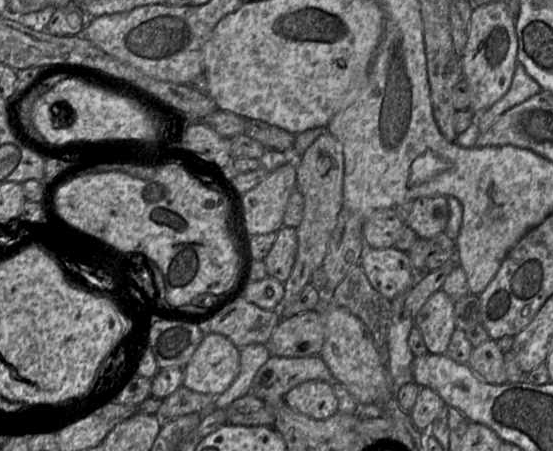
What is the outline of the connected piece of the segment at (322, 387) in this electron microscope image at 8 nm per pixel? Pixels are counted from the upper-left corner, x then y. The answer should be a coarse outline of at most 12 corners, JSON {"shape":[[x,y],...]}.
{"shape":[[307,381],[284,402],[295,412],[325,420],[338,412],[332,383]]}

